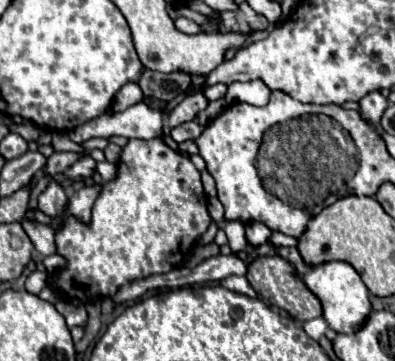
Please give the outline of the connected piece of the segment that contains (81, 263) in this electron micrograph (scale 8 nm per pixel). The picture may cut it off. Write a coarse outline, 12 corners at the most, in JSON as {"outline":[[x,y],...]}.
{"outline":[[128,140],[92,224],[56,232],[82,302],[184,264],[212,218],[200,172]]}

